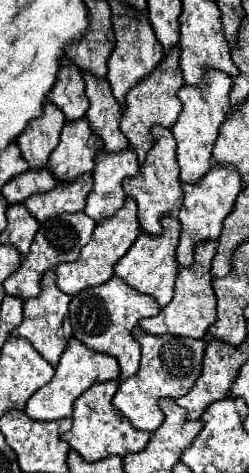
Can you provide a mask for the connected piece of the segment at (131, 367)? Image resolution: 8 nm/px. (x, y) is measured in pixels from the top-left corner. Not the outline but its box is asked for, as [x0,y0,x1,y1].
[70,277,158,381]

